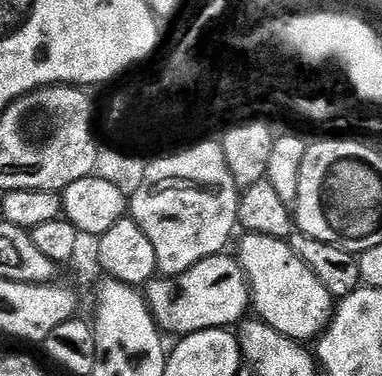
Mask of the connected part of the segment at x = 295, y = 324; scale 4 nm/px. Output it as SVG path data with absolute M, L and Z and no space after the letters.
M245 232L243 236L238 260L248 276L250 305L254 313L256 309L255 316L292 341L308 343L319 338L332 319L332 293L326 291L318 275L314 275L287 240L261 233Z

